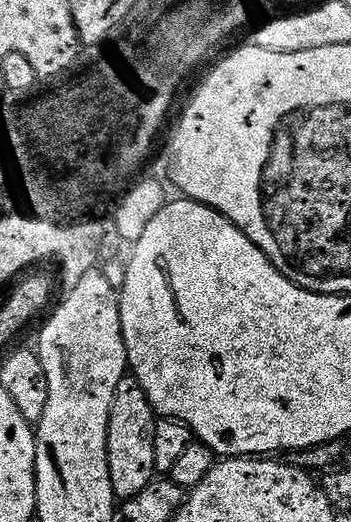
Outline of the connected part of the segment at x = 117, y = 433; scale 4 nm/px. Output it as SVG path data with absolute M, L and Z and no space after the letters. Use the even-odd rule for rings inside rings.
M128 374L117 386L117 394L113 394L113 406L107 431L107 457L109 458L109 478L113 482L113 490L120 501L133 498L145 490L157 473L153 462L153 434L157 423L157 413L151 407L145 390L138 384L134 376Z

